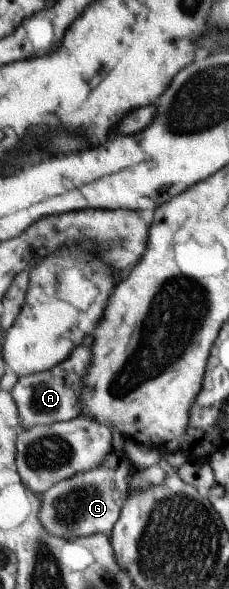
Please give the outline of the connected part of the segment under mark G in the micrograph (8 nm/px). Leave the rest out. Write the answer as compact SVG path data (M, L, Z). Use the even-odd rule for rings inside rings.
M114 450L108 460L99 468L90 472L79 472L73 478L59 482L53 488L49 488L41 496L41 512L39 512L41 524L47 528L49 534L59 536L59 538L67 538L67 540L85 538L85 536L93 536L93 534L105 534L111 538L117 522L120 521L121 510L123 510L125 502L128 502L133 473L132 459L125 452Z

